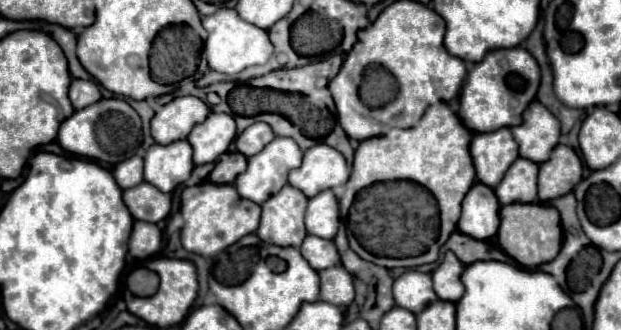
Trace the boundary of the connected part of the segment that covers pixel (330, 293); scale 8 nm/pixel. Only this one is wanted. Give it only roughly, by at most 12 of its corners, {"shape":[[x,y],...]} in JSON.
{"shape":[[335,265],[319,271],[321,301],[347,307],[353,277]]}

